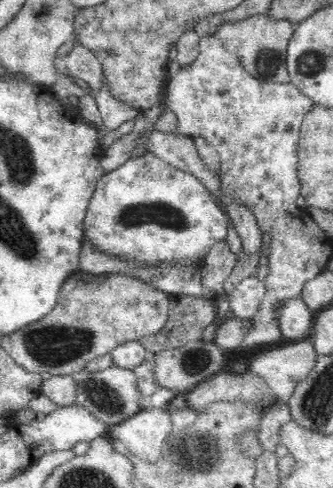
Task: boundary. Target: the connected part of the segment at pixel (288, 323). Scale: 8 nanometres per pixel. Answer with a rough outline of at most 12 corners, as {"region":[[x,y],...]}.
{"region":[[298,296],[278,309],[286,339],[305,339],[316,313]]}

